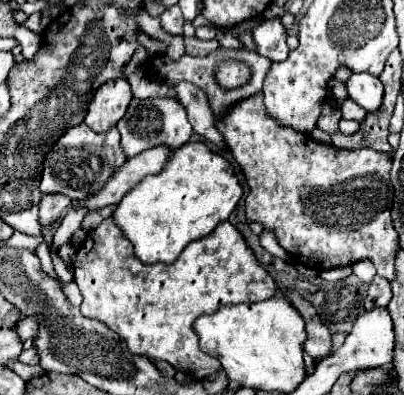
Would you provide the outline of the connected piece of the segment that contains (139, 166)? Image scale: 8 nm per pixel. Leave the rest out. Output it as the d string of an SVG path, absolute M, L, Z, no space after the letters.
M160 144L156 148L150 148L148 152L140 152L140 156L128 158L124 168L120 168L120 172L116 172L116 176L112 176L112 180L108 180L108 184L104 186L104 192L98 192L96 196L92 196L92 200L82 200L82 202L72 202L72 206L84 204L90 210L96 210L96 204L110 206L110 204L118 204L126 192L130 192L138 182L142 182L146 176L150 174L160 174L164 170L164 166L170 162L172 156L172 148Z

